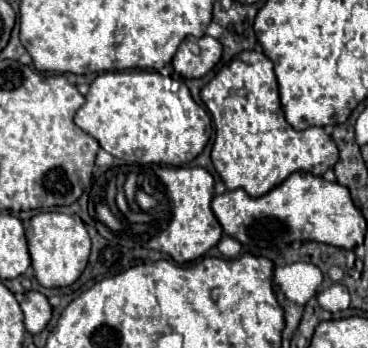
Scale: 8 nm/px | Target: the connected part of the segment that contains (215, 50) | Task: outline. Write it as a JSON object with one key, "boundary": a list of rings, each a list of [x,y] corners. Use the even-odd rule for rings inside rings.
{"boundary":[[[210,36],[202,38],[186,38],[174,60],[174,72],[180,74],[182,78],[202,78],[206,76],[222,58],[222,44]]]}

